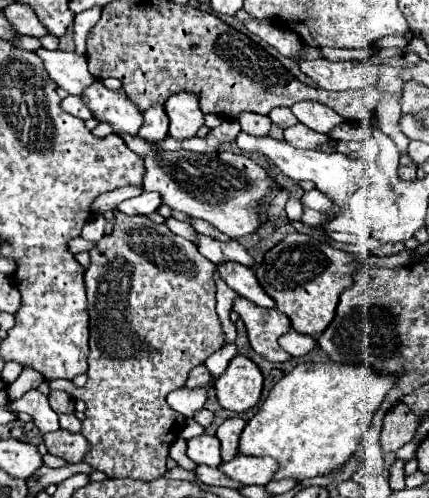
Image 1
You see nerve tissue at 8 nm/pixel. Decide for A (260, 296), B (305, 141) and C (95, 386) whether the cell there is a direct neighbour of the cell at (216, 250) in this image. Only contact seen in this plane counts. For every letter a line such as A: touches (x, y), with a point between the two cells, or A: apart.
A: touches (236, 262)
B: apart
C: touches (203, 255)

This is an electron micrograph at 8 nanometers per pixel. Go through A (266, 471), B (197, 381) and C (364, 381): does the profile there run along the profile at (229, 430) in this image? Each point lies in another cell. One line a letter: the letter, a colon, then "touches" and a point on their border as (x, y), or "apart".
A: touches (230, 459)
B: apart
C: touches (239, 437)

